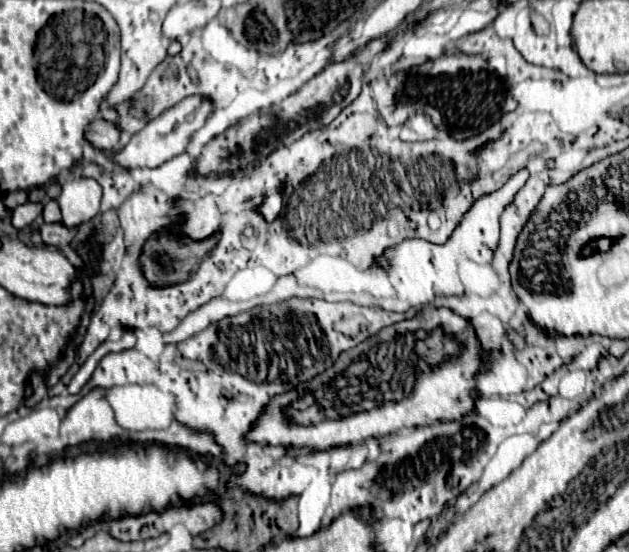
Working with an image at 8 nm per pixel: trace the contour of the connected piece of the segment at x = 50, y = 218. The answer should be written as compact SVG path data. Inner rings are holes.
M49 199L49 201L43 203L43 221L45 223L57 223L57 221L61 221L59 203L55 199Z

